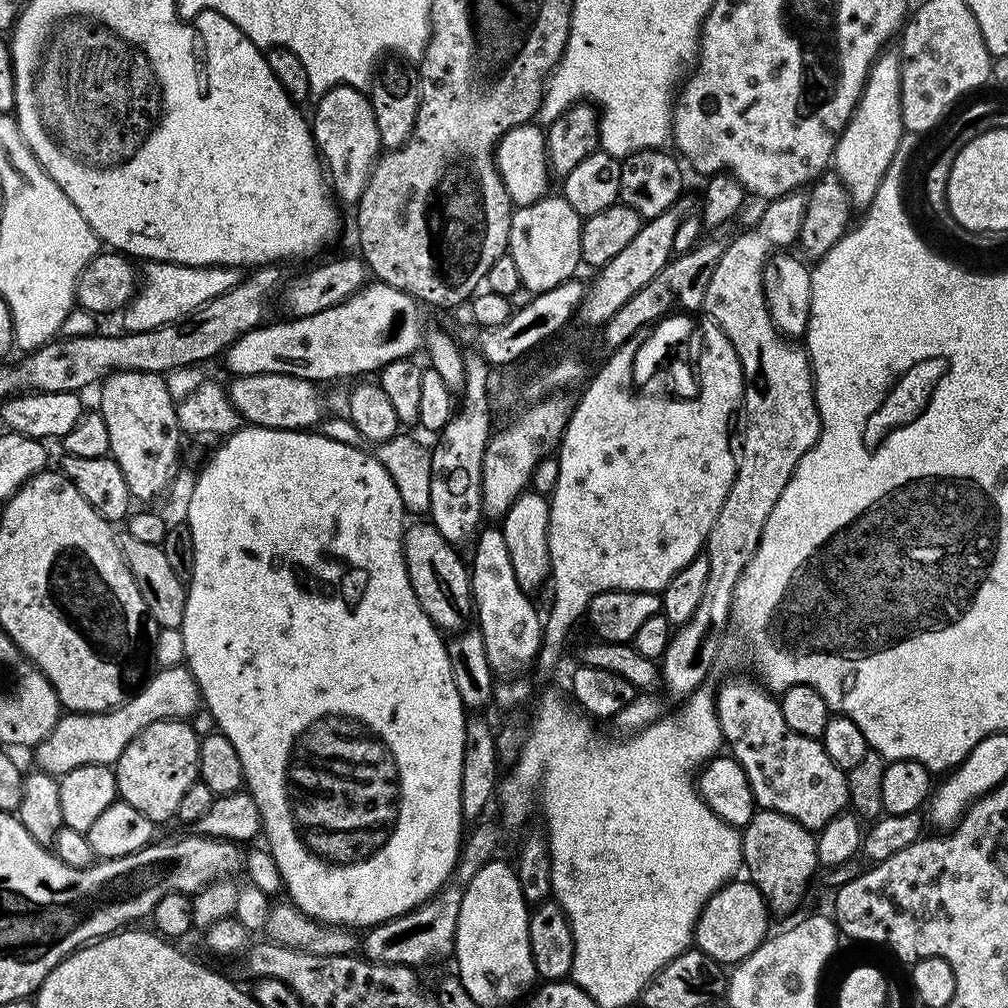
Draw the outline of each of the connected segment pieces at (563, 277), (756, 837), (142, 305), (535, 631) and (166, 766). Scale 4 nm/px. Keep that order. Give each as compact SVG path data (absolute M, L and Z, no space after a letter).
M545 194L538 202L530 206L516 208L512 214L510 222L510 238L508 239L507 256L514 258L515 264L518 265L518 278L525 289L529 288L529 293L545 292L554 290L562 282L573 279L576 272L582 268L580 251L582 250L582 226L584 220L576 213L574 206L566 202L563 195Z
M769 808L757 810L754 818L750 818L742 830L740 849L744 855L743 871L752 885L763 894L764 901L775 915L777 912L780 916L788 916L803 902L808 883L813 882L821 867L816 838L817 833L813 829Z
M148 262L142 268L142 283L128 307L123 309L124 328L129 332L145 332L170 322L178 322L189 316L206 302L234 290L242 279L239 268L222 266L182 266L181 264L161 264Z
M487 525L477 533L474 542L474 554L470 556L470 575L473 607L476 615L477 627L483 636L483 645L486 646L487 661L493 673L500 678L512 678L522 670L528 669L533 665L536 655L543 647L543 621L534 608L529 595L521 590L517 579L514 575L513 562L510 559L510 552L507 549L504 531L501 527Z
M182 720L150 722L150 726L146 726L146 730L142 730L142 734L138 734L134 742L130 742L130 746L126 746L126 750L122 750L122 754L116 759L114 771L119 799L134 806L134 810L146 814L146 818L150 818L153 825L160 826L163 820L171 821L186 790L190 790L190 786L194 786L194 782L199 777L200 742L201 737L192 729L191 723Z

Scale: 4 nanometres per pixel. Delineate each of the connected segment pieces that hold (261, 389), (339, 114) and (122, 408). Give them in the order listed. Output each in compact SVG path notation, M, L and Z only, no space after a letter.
M254 374L253 376L237 376L227 385L229 402L236 408L238 414L244 417L249 425L258 428L281 428L291 432L312 430L325 419L324 400L315 383L311 380L294 378L290 374Z
M339 84L323 92L315 103L316 113L310 116L312 141L316 143L330 187L337 201L355 205L362 190L366 190L366 182L382 152L371 99L361 89Z
M113 372L112 375L104 377L98 391L98 411L102 418L106 418L106 431L110 434L108 450L112 460L118 462L118 470L122 470L126 478L126 486L133 501L158 499L171 486L172 479L176 476L176 463L180 460L180 438L182 439L182 431L176 417L177 401L172 398L165 377L159 372Z

